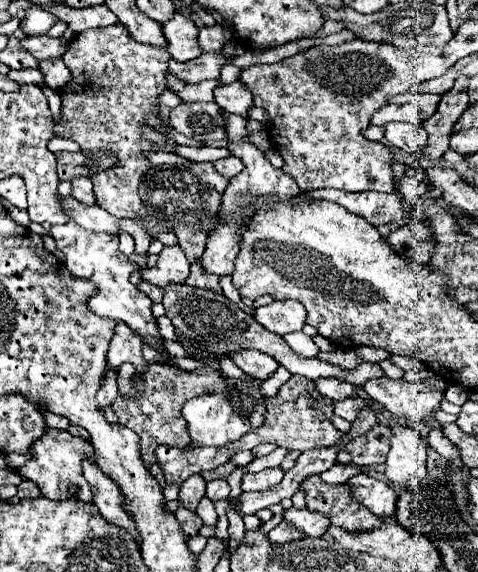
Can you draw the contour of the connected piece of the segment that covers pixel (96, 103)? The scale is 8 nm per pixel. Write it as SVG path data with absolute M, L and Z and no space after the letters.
M116 23L112 27L88 29L84 33L78 33L68 43L62 59L72 73L72 81L60 89L62 111L60 121L54 123L54 135L76 141L84 151L110 149L112 153L116 153L116 157L120 157L120 167L110 169L108 173L98 173L92 179L96 203L118 219L142 219L152 235L174 231L172 223L154 219L142 205L142 199L138 195L142 175L152 167L152 163L148 161L148 153L174 153L178 147L176 141L166 135L172 129L166 123L156 129L166 139L162 147L144 137L144 127L148 125L146 117L156 115L158 119L162 119L158 97L166 89L170 53L166 49L152 49L150 45L140 45L132 41L124 25Z

